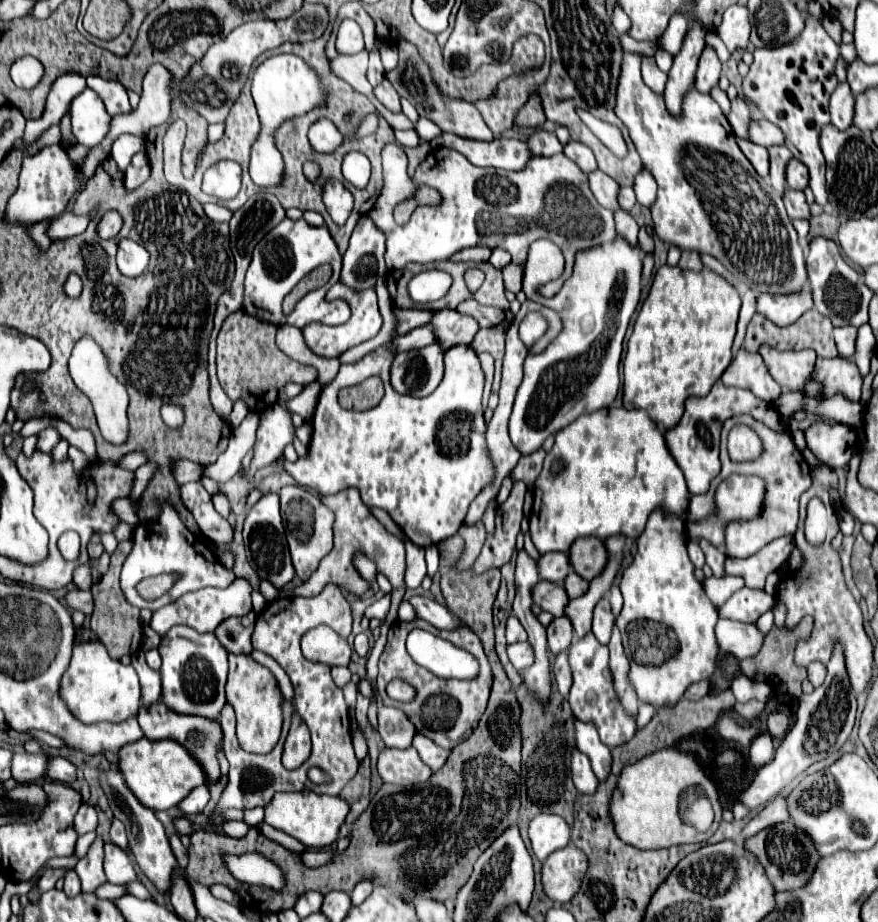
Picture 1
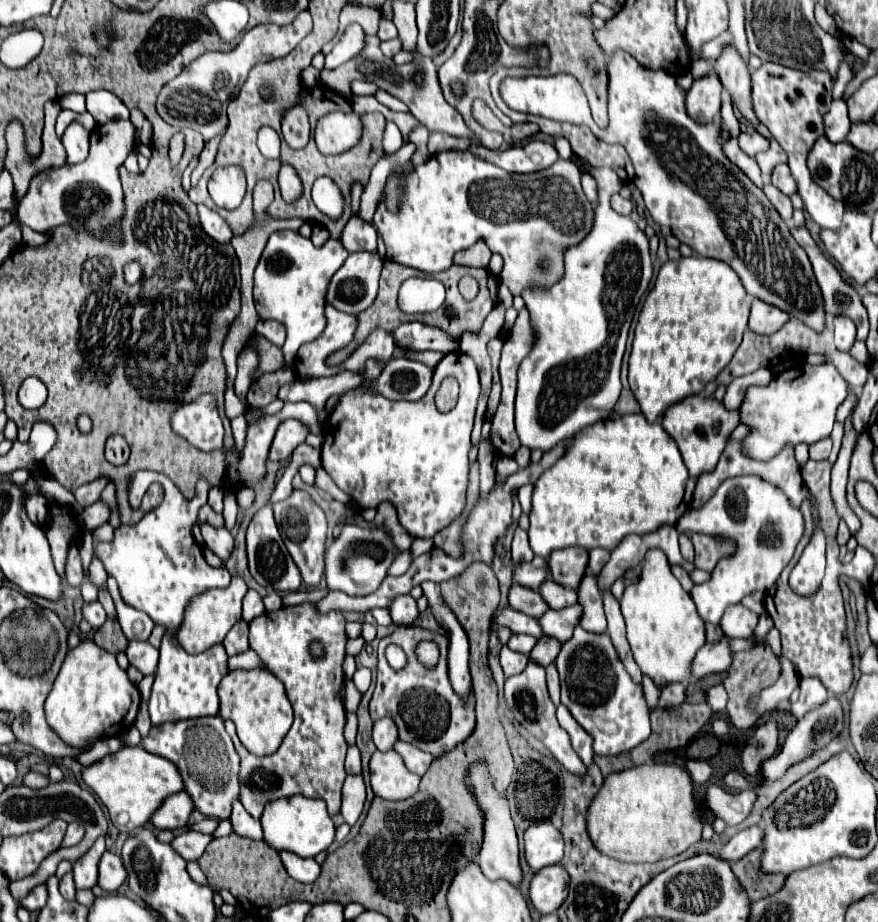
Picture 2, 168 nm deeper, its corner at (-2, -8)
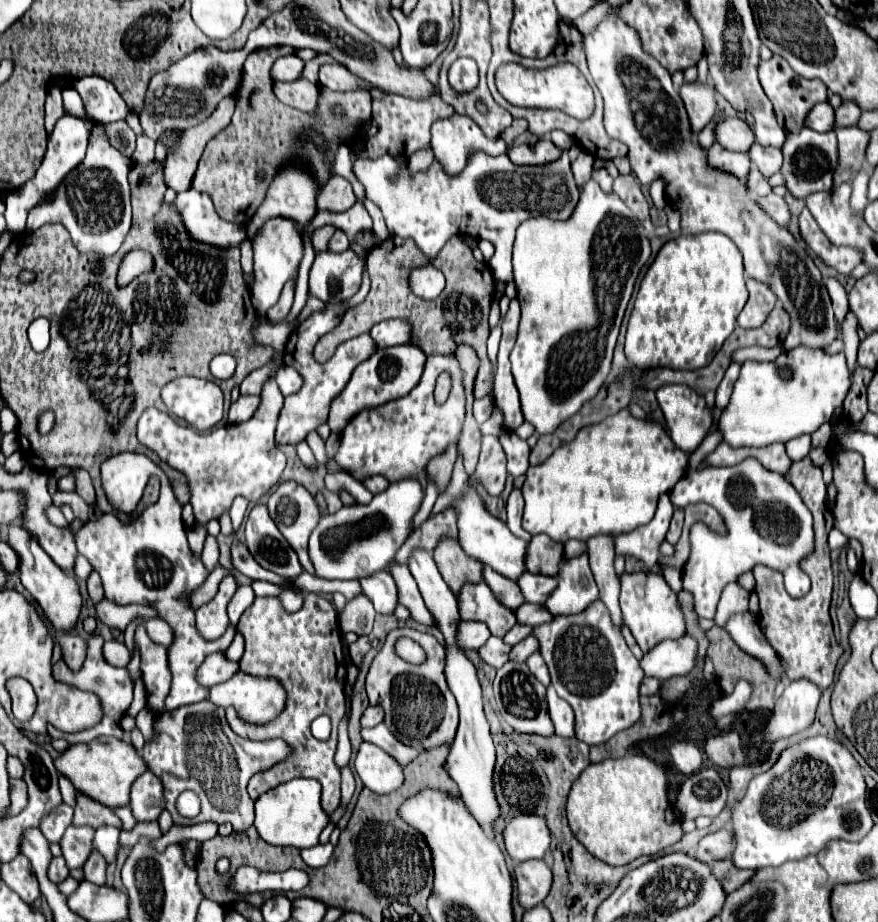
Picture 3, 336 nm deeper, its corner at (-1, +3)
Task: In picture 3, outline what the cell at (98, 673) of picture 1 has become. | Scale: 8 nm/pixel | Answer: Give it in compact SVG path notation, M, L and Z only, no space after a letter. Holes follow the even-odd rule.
M92 636L92 638L88 640L88 656L86 656L86 662L84 662L84 666L82 666L80 672L72 672L62 660L56 662L54 668L52 668L56 680L60 680L60 682L64 682L64 684L68 684L68 686L76 686L76 688L80 688L80 690L94 692L94 694L100 696L102 706L104 706L104 716L102 716L102 720L100 720L94 728L84 730L82 734L66 734L66 732L56 730L54 726L48 726L46 730L48 730L50 738L62 738L62 740L68 740L70 744L76 744L76 742L86 742L86 744L88 744L88 742L92 742L92 740L98 738L98 736L114 736L114 738L118 738L118 740L126 740L126 732L120 728L120 718L124 716L124 712L128 710L128 706L130 706L130 702L132 702L132 682L130 682L130 678L128 678L126 668L114 668L114 666L110 666L110 664L102 658L102 644L104 644L104 640L102 640L100 636Z

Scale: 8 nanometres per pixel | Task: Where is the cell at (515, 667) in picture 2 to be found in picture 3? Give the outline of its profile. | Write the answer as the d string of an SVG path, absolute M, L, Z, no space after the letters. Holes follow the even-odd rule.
M490 636L488 642L478 648L478 656L494 668L500 668L508 662L508 652L510 652L510 646L504 644L504 640L496 636Z

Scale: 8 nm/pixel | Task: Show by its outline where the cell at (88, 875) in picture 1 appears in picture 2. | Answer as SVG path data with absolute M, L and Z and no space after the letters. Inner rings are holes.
M99 837L93 847L73 863L73 877L77 889L93 889L97 885L97 863L105 851L105 837Z

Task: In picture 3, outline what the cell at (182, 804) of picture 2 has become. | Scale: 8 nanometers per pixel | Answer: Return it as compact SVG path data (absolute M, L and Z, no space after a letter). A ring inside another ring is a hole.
M148 770L130 788L130 810L138 822L156 820L164 810L162 782Z

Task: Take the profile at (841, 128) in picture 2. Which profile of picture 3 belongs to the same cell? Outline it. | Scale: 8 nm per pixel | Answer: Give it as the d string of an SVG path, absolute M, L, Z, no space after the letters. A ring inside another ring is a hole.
M822 102L822 104L816 104L812 108L812 112L808 112L808 118L806 118L806 126L816 130L816 132L828 132L832 130L834 126L834 110L828 102Z

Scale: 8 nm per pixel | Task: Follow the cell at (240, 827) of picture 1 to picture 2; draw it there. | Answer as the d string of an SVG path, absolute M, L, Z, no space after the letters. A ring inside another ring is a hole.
M187 831L175 837L175 841L171 843L173 849L187 861L195 861L197 857L203 855L205 847L213 841L211 833L197 833L197 831Z

